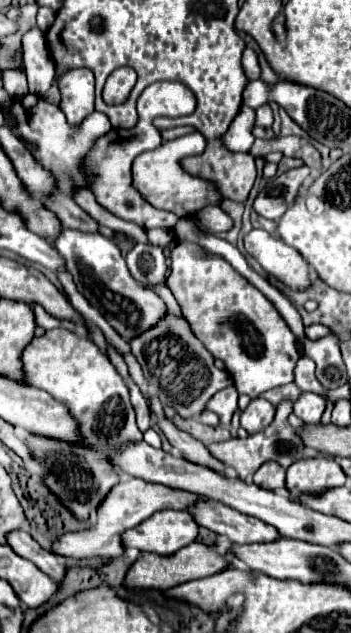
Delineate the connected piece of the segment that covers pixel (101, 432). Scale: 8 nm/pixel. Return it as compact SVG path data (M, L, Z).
M52 329L42 337L34 337L24 347L20 359L24 383L44 389L56 401L64 403L76 419L82 437L80 443L38 437L34 433L26 437L26 443L46 469L42 483L78 521L92 521L94 511L98 511L106 499L108 489L120 481L110 457L122 451L130 441L142 441L142 431L136 427L134 409L130 405L128 387L94 341L86 337L80 339L80 335L66 329Z

